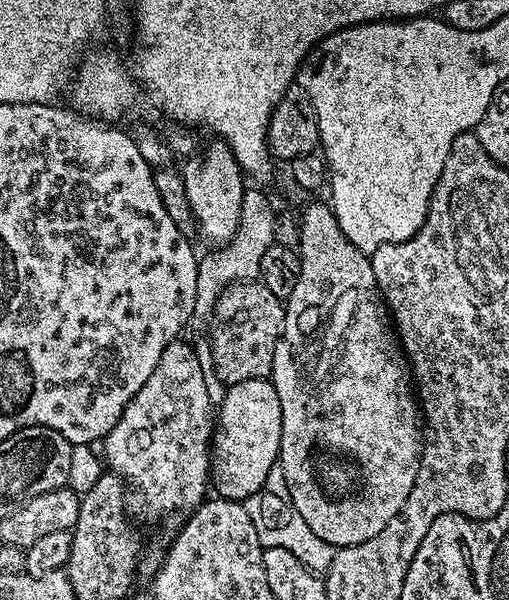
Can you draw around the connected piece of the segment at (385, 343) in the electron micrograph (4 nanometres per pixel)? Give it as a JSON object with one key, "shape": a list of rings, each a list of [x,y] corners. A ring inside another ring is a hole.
{"shape":[[[316,202],[305,208],[299,220],[298,253],[302,272],[298,272],[298,285],[286,300],[284,330],[276,345],[270,375],[282,410],[278,467],[286,476],[294,508],[298,508],[302,520],[310,524],[315,534],[334,548],[353,546],[378,536],[378,532],[382,532],[382,528],[386,528],[386,524],[402,512],[402,504],[406,504],[410,488],[414,488],[420,467],[422,418],[418,413],[410,363],[382,309],[382,295],[376,287],[371,257],[346,240],[342,228],[338,228],[331,205],[324,203],[323,206]],[[314,444],[338,453],[352,454],[367,475],[364,491],[360,495],[340,504],[325,501],[321,489],[313,485],[313,473],[309,466],[312,459],[310,450]]]}

